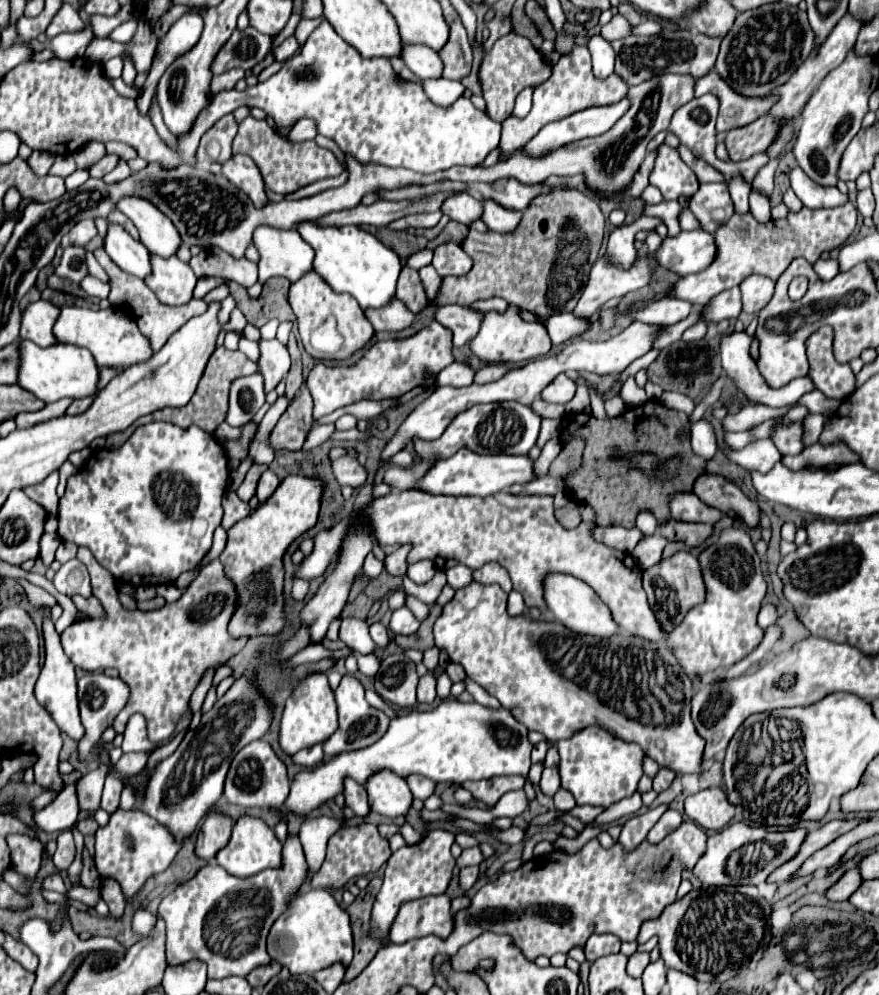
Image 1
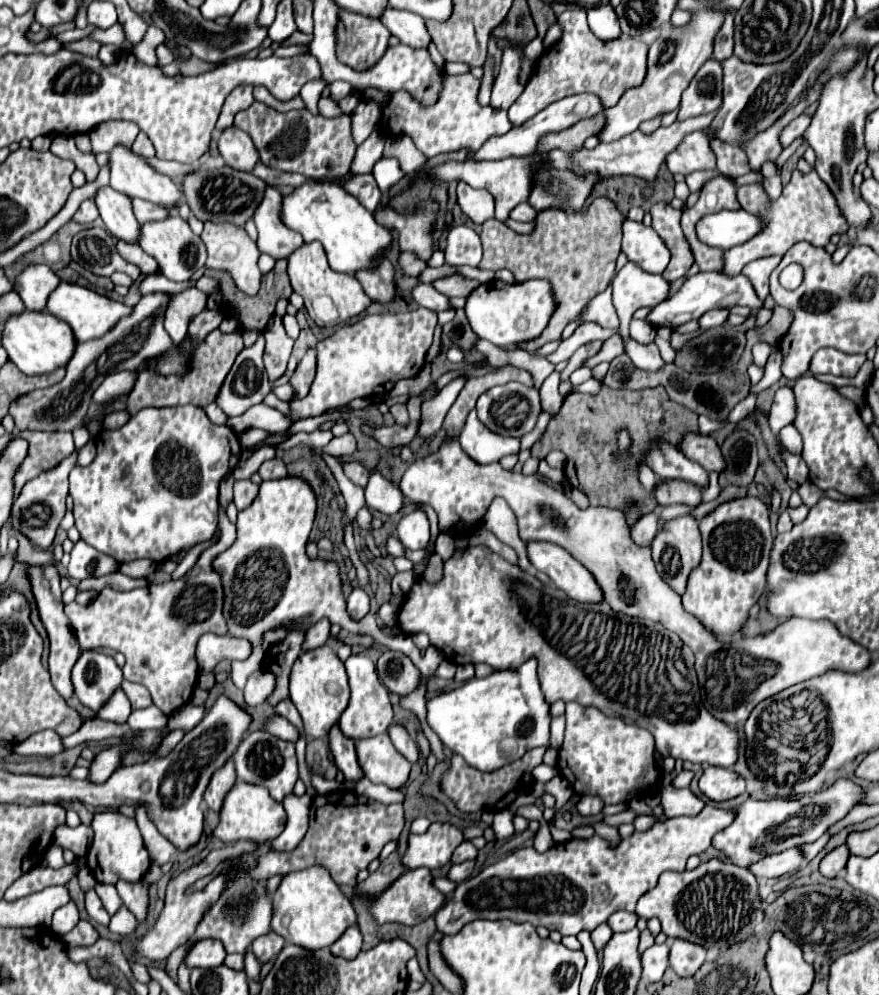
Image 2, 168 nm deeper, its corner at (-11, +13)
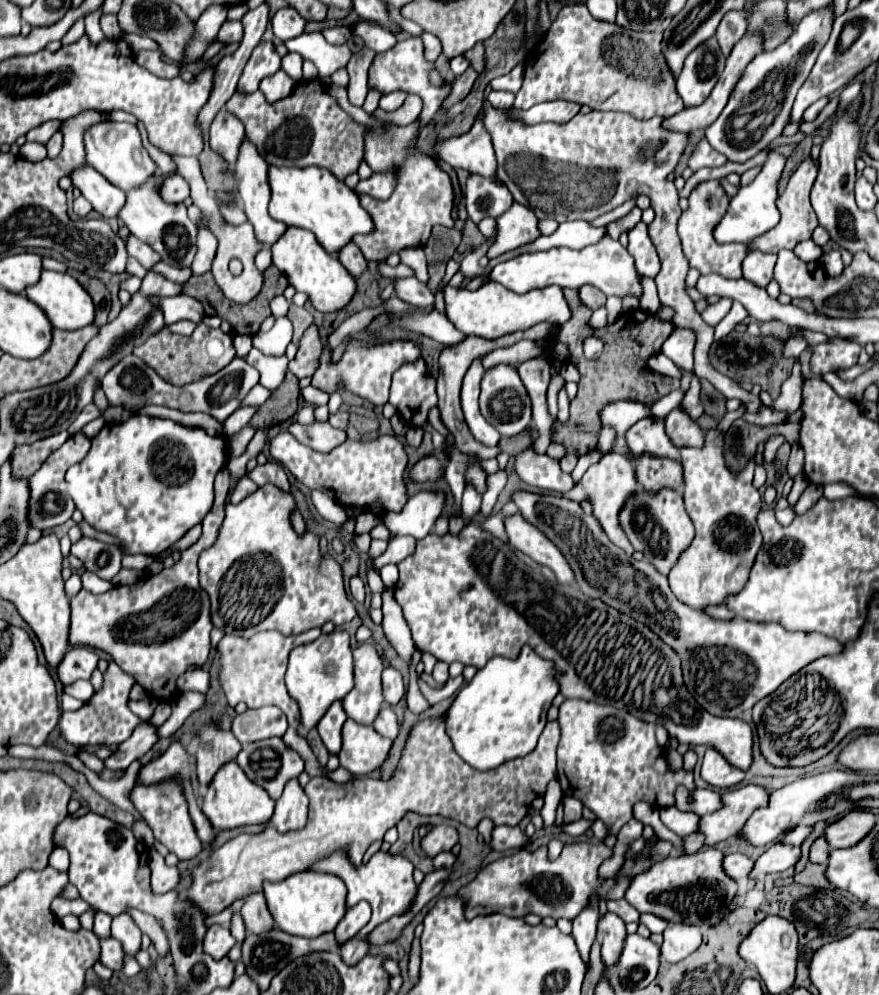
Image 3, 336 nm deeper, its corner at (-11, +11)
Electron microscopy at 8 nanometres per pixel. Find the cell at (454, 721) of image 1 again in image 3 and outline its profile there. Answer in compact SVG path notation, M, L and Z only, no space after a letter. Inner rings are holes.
M523 646L517 658L491 658L473 680L463 686L447 710L447 734L457 754L475 770L493 770L507 760L527 756L547 722L547 710L559 694L555 662Z

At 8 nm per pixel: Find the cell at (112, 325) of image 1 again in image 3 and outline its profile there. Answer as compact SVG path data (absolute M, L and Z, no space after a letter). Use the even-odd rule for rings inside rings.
M43 270L41 276L39 276L39 284L33 284L31 288L27 288L25 296L29 300L33 300L47 314L47 318L51 320L51 324L55 328L61 328L61 330L77 330L77 328L83 328L83 326L91 324L93 318L95 318L95 308L93 308L91 296L67 272L61 274L61 272Z

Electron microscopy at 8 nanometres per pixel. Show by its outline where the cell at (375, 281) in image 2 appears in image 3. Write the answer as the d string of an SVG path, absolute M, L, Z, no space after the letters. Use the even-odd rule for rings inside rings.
M353 242L347 244L347 248L343 248L343 252L339 252L337 256L339 256L339 262L347 268L351 276L361 276L367 270L367 260Z

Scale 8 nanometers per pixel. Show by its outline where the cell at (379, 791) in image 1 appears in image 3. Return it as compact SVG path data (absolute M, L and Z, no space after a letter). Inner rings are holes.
M347 718L343 724L343 750L339 752L339 762L353 776L363 776L377 770L391 748L391 740L379 736L373 726L357 724Z

